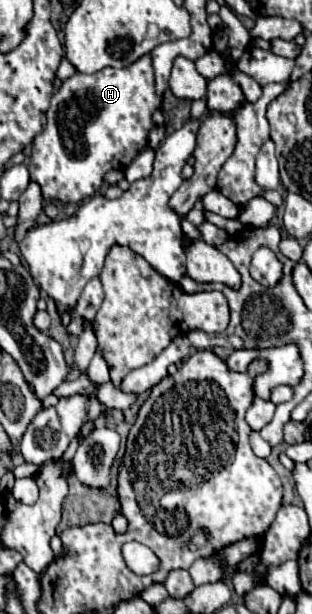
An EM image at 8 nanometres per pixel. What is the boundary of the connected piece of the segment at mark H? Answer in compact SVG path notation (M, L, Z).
M144 54L142 58L138 58L138 62L126 68L104 68L94 74L76 72L74 76L64 80L50 100L50 108L46 112L48 122L44 130L34 138L28 164L30 178L40 184L42 196L46 200L60 202L82 202L94 196L100 190L104 174L110 168L124 170L148 146L148 132L154 128L152 114L160 108L160 102L162 96L154 86L154 68L150 54Z

